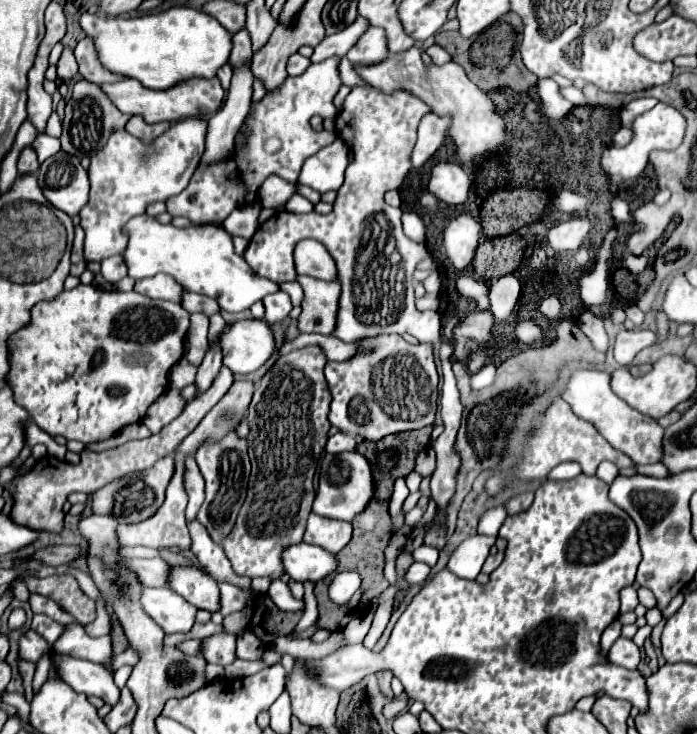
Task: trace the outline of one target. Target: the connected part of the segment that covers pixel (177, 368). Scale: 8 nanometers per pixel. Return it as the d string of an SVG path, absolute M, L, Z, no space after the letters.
M180 359L170 371L170 385L176 389L182 389L194 383L194 377L196 377L196 367L190 367L188 359Z

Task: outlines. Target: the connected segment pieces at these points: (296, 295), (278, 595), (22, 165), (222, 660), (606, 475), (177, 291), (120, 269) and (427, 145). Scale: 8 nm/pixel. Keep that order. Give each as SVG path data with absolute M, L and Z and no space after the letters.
M282 283L282 291L286 291L292 299L292 305L294 307L300 307L302 301L304 301L304 291L302 291L302 285L300 283Z
M286 574L280 579L273 581L268 589L268 595L276 606L284 612L302 611L305 608L305 603L303 600L298 600L292 596L287 583L289 578Z
M24 147L22 151L20 151L20 157L18 157L18 173L36 173L36 169L40 167L40 163L38 163L38 157L36 157L36 151L34 151L34 147Z
M218 633L202 641L202 655L208 663L216 665L232 665L236 661L236 635Z
M604 461L600 467L598 467L598 473L596 473L602 481L606 481L606 483L612 483L614 481L614 477L618 475L618 467L614 465L614 463L608 463L608 461Z
M160 273L160 275L154 275L154 277L146 277L146 279L136 281L134 291L136 293L142 293L142 295L148 295L150 299L158 297L158 299L166 299L166 301L178 303L184 289L172 277Z
M120 255L108 257L102 261L102 277L110 283L116 283L128 275L128 267L124 265L124 259Z
M422 119L418 127L418 141L412 151L412 167L422 167L442 145L444 133L448 129L448 121L444 119Z

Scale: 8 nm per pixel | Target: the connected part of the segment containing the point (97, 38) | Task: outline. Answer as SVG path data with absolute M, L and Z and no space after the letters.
M172 7L162 13L122 19L84 13L80 27L96 43L100 63L120 75L138 79L148 89L170 89L192 77L216 77L232 53L232 35L208 13L192 7Z

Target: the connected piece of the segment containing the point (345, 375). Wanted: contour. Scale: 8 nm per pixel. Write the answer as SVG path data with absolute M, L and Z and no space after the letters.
M380 335L372 339L370 347L368 353L360 353L352 361L326 363L324 375L332 393L330 423L344 433L360 435L368 441L432 425L438 399L438 371L432 343L410 345L398 339L398 335Z

